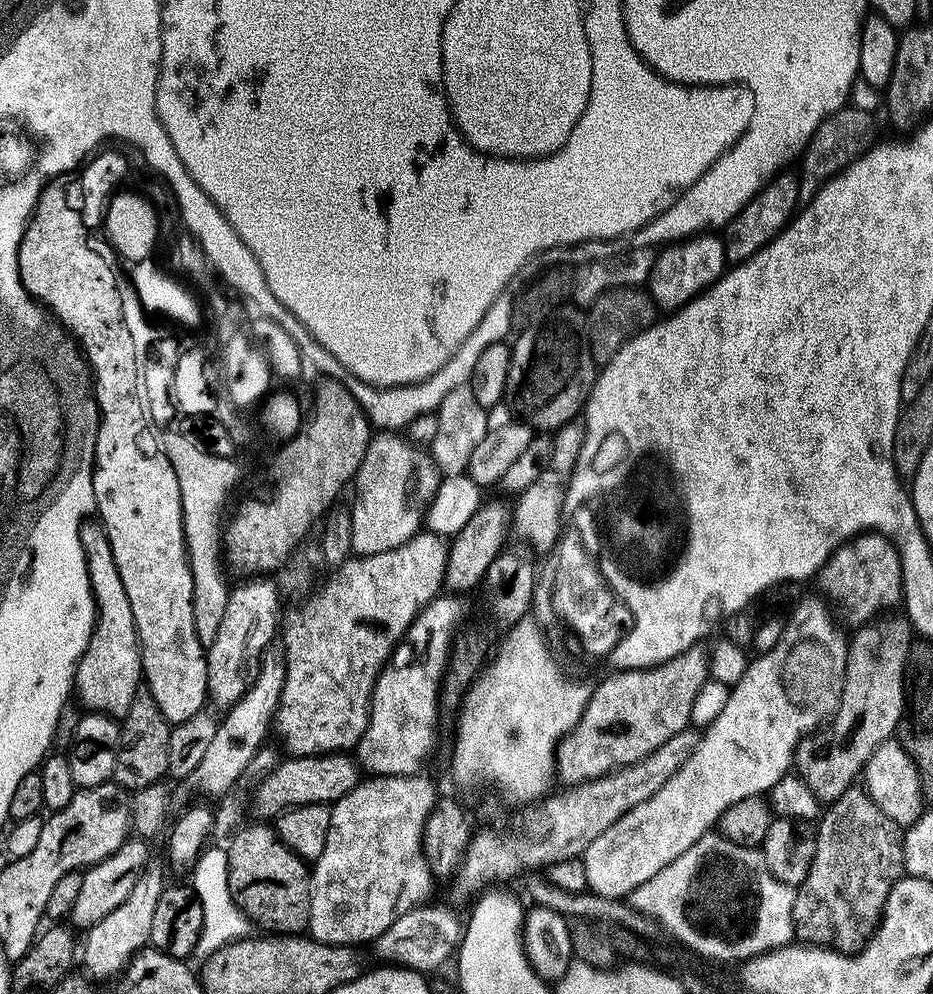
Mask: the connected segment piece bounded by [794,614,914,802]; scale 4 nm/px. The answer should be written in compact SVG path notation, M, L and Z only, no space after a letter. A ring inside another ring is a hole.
M881 614L867 624L861 624L851 633L848 642L848 658L846 660L846 678L840 704L836 707L828 733L816 730L804 737L796 748L794 757L795 771L814 790L814 794L822 802L837 800L847 788L857 783L858 775L870 754L883 742L893 739L900 719L904 716L906 703L906 673L908 670L908 653L912 651L914 633L912 623L903 614Z

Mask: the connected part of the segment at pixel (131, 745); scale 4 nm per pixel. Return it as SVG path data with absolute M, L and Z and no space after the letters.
M141 686L134 694L134 702L130 702L130 710L122 717L120 724L120 749L116 759L115 783L129 790L161 783L168 776L166 746L169 742L169 722L158 710L158 702L154 702L147 687Z

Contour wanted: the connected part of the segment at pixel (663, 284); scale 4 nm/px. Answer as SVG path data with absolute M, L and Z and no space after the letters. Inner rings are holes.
M716 234L690 236L686 240L661 247L655 253L653 269L650 270L646 283L646 291L661 313L679 312L704 289L712 287L725 271L723 239Z

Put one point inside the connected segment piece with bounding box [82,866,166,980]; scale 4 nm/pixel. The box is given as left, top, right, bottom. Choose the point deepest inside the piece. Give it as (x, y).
(111, 944)

